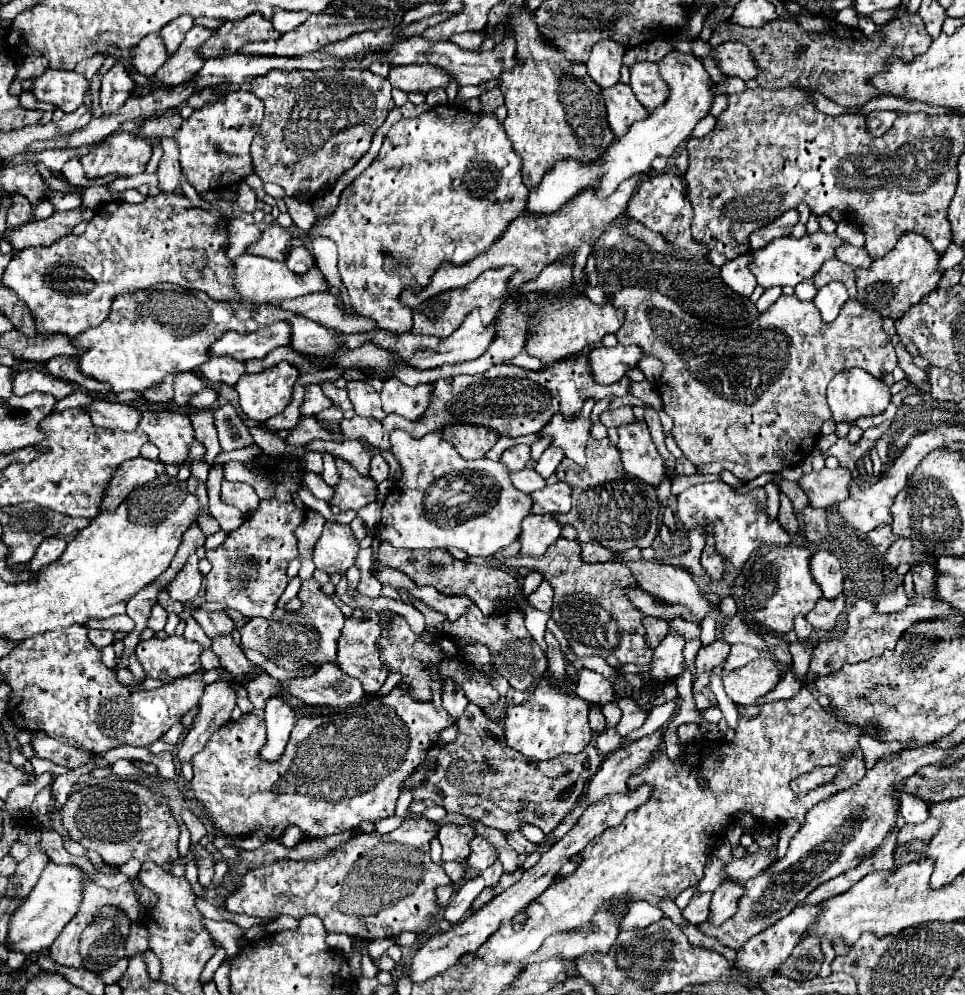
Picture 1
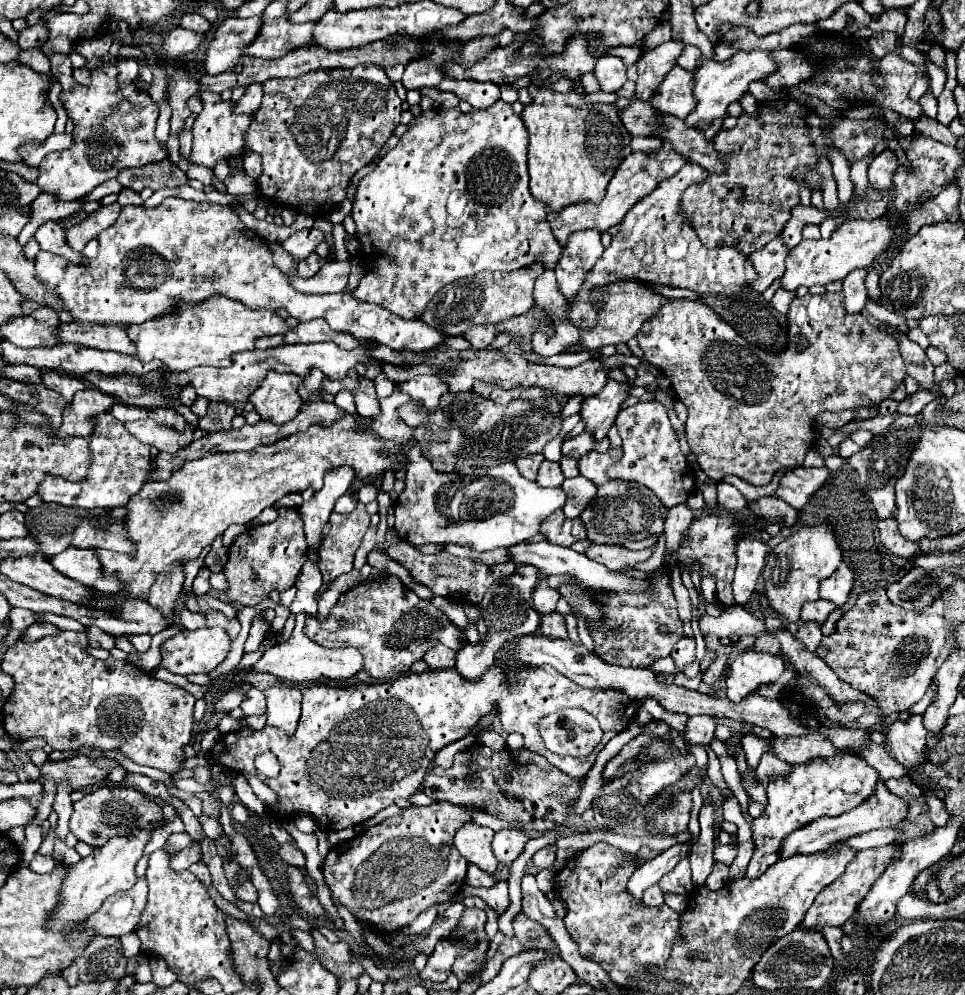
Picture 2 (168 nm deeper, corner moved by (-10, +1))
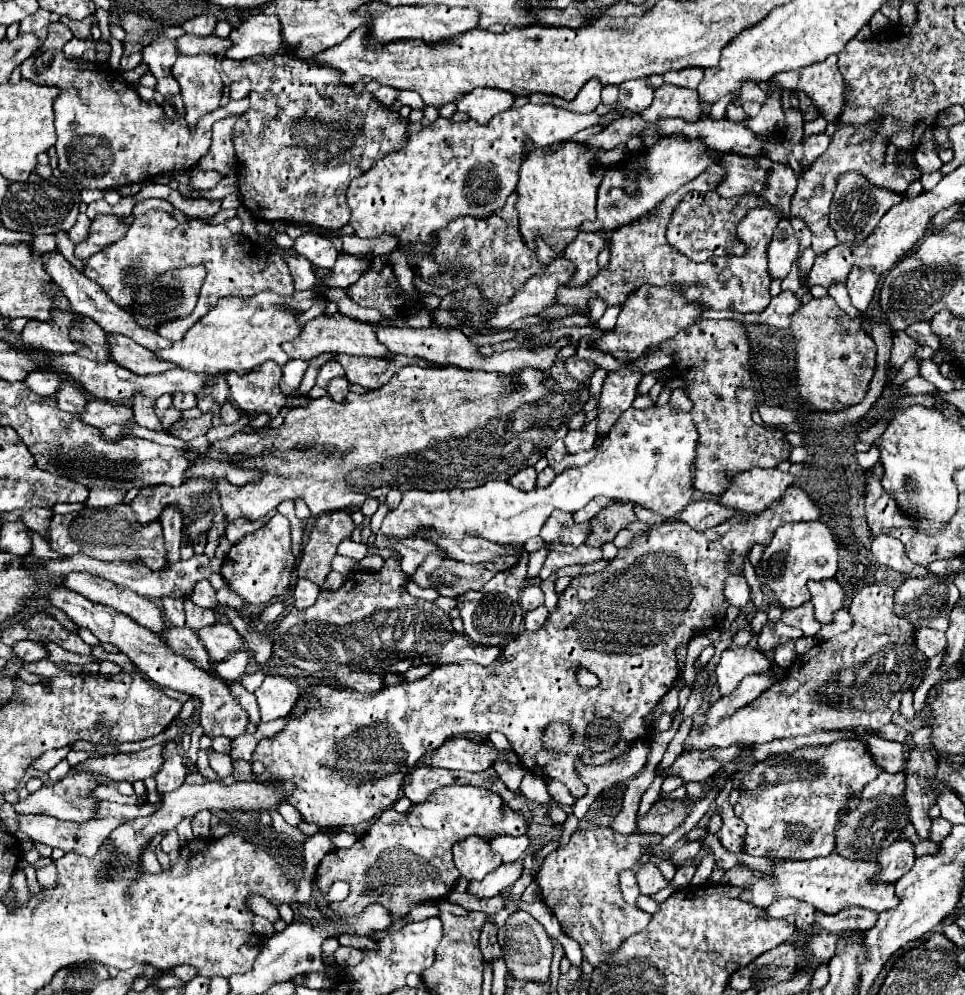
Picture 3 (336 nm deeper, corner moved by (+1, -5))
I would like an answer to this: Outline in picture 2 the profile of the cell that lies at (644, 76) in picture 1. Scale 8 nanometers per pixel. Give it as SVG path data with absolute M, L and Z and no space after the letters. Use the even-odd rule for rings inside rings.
M673 66L673 70L665 76L659 90L653 94L651 106L659 112L673 114L677 118L687 118L687 114L691 114L697 106L693 88L695 88L693 72Z

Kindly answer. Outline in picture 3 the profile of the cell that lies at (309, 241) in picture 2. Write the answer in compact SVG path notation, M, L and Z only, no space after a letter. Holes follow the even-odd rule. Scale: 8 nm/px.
M306 232L306 234L298 236L294 240L292 250L298 256L308 258L314 266L328 268L328 270L334 266L336 256L338 256L338 250L334 248L332 240L328 240L328 238L320 236L320 234L314 234L314 232Z

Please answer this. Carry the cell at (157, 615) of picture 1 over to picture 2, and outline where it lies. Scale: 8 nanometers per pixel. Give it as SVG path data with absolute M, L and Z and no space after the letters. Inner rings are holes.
M175 562L171 568L165 568L159 574L159 580L155 580L155 584L151 586L147 602L159 608L165 616L173 616L173 606L183 590L183 580L185 580L183 564Z

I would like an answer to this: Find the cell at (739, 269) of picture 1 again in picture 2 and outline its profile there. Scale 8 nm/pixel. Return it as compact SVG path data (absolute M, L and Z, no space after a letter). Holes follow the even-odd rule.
M783 238L771 240L763 250L757 250L751 254L751 262L759 274L755 284L751 284L753 290L765 292L773 280L781 278L785 272L785 258L789 256L789 248L785 246Z

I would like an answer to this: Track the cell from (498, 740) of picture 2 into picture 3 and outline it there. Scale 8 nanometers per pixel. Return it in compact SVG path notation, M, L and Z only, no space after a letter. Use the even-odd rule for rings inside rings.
M496 760L494 764L492 764L492 768L498 772L498 776L500 776L500 780L502 782L506 782L506 786L512 790L520 790L520 782L522 782L522 776L526 774L526 770L524 770L524 766L520 764L520 762L516 762L516 764L508 764L508 762L504 762L504 760Z

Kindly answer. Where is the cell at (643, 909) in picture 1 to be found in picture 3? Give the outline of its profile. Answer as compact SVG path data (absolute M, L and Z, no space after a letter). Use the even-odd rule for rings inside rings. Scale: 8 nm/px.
M624 870L620 874L620 890L622 890L622 896L628 904L636 904L638 898L640 898L640 890L638 890L638 882L636 882L636 876L632 870Z

